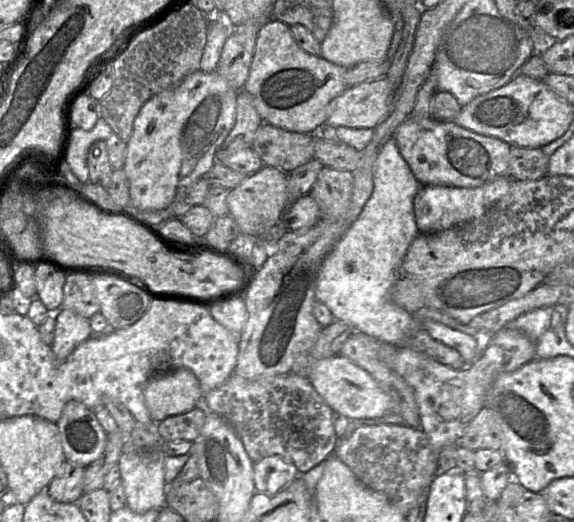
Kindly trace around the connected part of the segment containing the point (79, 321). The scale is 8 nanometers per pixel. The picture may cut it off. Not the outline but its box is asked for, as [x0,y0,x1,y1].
[51,308,95,362]

